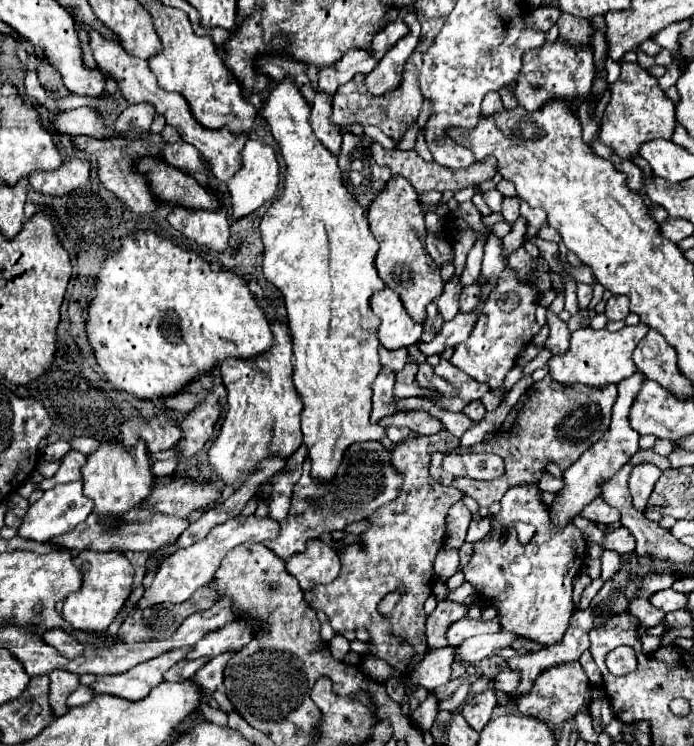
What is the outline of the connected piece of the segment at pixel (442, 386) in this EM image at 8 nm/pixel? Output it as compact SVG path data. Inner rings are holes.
M428 362L418 366L418 374L416 374L416 382L424 388L432 388L432 390L440 390L440 392L452 392L452 384L444 382L444 378L436 376L432 372L432 366Z

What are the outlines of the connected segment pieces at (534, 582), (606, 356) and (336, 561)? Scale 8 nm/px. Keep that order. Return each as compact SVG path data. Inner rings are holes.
M538 486L510 488L500 500L502 510L496 514L494 530L474 544L474 554L468 566L462 568L462 574L486 604L498 606L502 630L542 646L552 646L560 644L574 612L572 582L584 564L586 540L574 524L560 530L550 520L548 506L542 504L540 496L542 492ZM516 520L536 526L536 536L530 544L519 543L516 533L509 533L505 542L501 542L500 524Z
M646 324L626 326L618 332L608 330L592 330L592 328L580 328L572 332L570 350L562 356L552 356L550 376L560 384L586 384L586 386L606 386L606 384L618 384L620 380L626 380L636 372L636 366L632 362L632 352L638 346L638 342L646 336L650 328Z
M310 540L304 552L298 552L286 560L286 570L298 580L300 590L308 592L318 584L332 582L340 572L340 558L332 546Z

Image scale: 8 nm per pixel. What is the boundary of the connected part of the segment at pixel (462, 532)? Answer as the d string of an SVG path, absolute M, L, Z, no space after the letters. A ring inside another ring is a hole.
M456 502L450 508L450 512L446 516L446 528L448 528L446 544L450 548L460 548L464 544L470 520L472 520L472 512L464 506L464 502Z

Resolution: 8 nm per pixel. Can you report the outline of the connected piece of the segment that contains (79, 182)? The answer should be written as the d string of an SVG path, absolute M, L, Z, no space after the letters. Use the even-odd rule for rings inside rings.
M70 158L56 172L32 172L30 186L48 196L64 196L78 186L84 186L90 176L90 162Z

